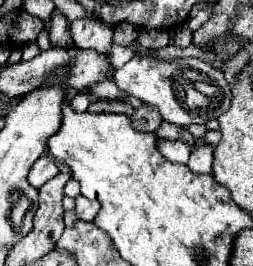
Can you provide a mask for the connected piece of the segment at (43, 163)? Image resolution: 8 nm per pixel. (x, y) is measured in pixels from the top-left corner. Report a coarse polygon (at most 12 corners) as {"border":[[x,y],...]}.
{"border":[[39,157],[27,181],[35,189],[53,179],[59,169],[51,157]]}

